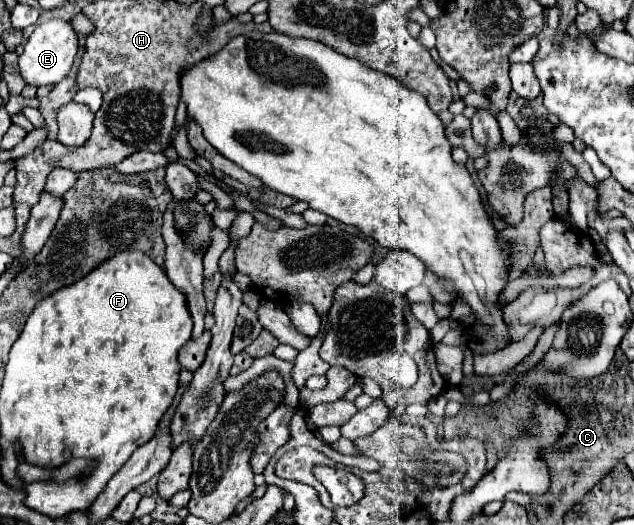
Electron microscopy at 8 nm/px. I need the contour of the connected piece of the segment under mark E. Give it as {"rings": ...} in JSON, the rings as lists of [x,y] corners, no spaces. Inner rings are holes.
{"rings":[[[54,18],[54,20],[38,24],[36,30],[32,32],[32,36],[28,38],[28,42],[24,44],[24,52],[18,62],[24,84],[34,86],[34,88],[58,84],[70,72],[76,50],[78,50],[78,40],[76,40],[76,34],[74,34],[74,28],[70,22]]]}

